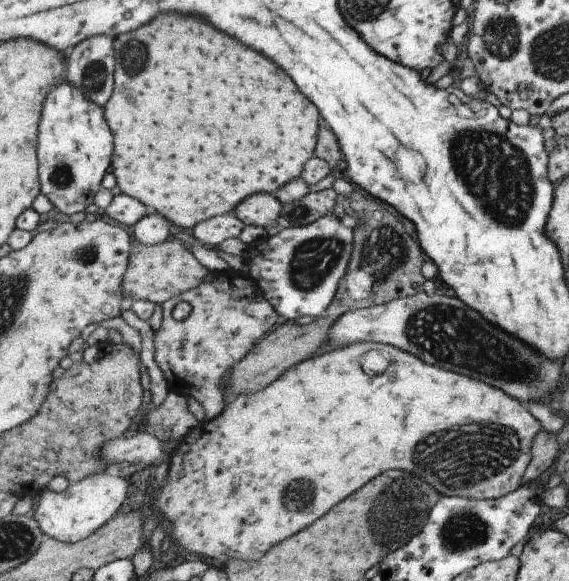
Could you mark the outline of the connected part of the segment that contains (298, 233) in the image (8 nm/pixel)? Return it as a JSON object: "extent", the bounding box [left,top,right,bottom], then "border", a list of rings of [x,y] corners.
{"extent":[245,213,356,322],"border":[[[329,213],[311,225],[285,228],[274,236],[259,238],[249,244],[245,255],[245,261],[249,265],[249,277],[279,313],[282,322],[297,321],[303,315],[319,319],[328,311],[351,263],[353,239],[356,239],[353,224],[349,218],[340,220],[333,213]]]}

